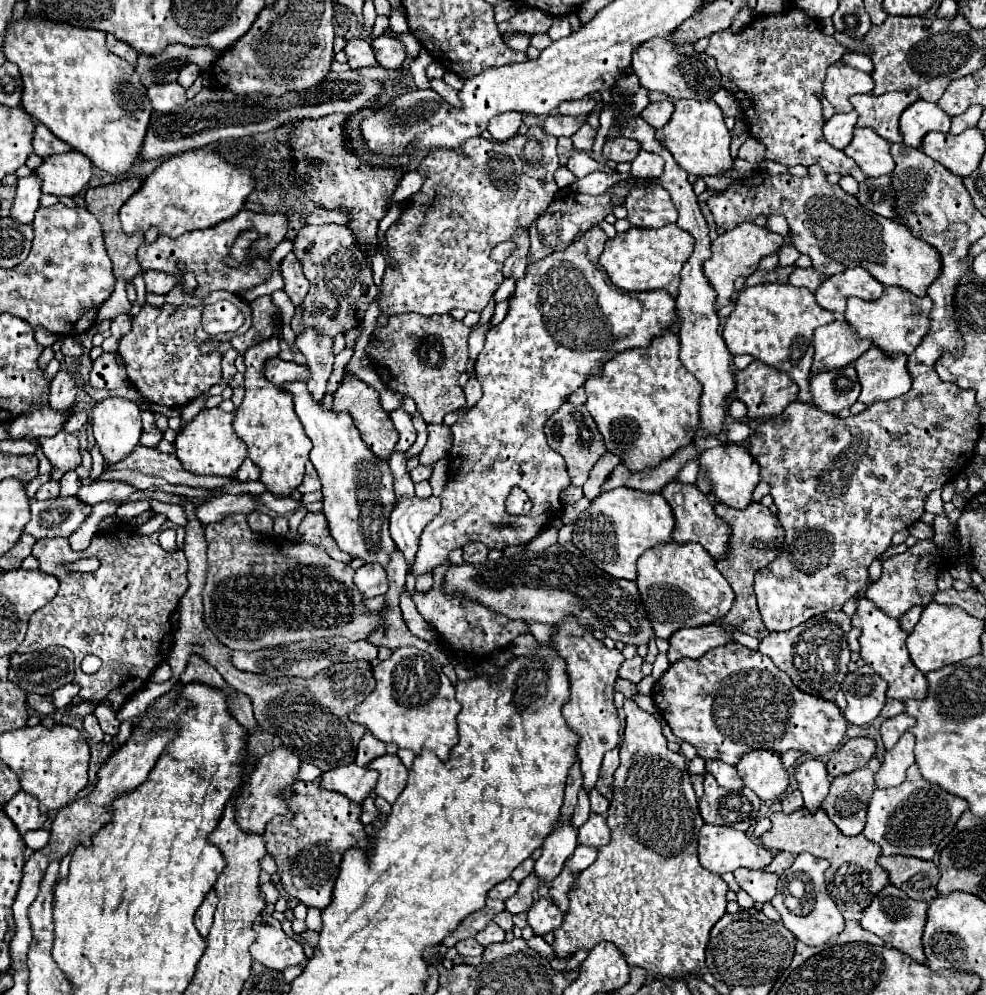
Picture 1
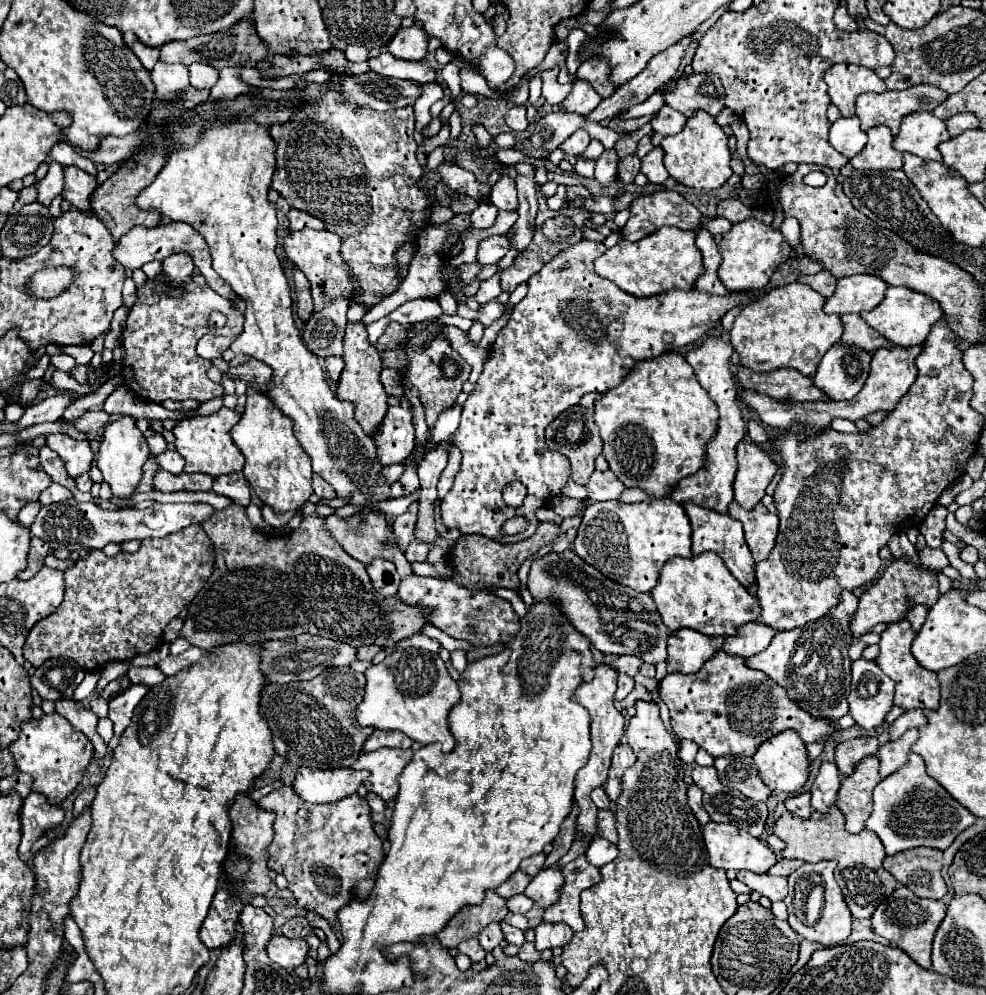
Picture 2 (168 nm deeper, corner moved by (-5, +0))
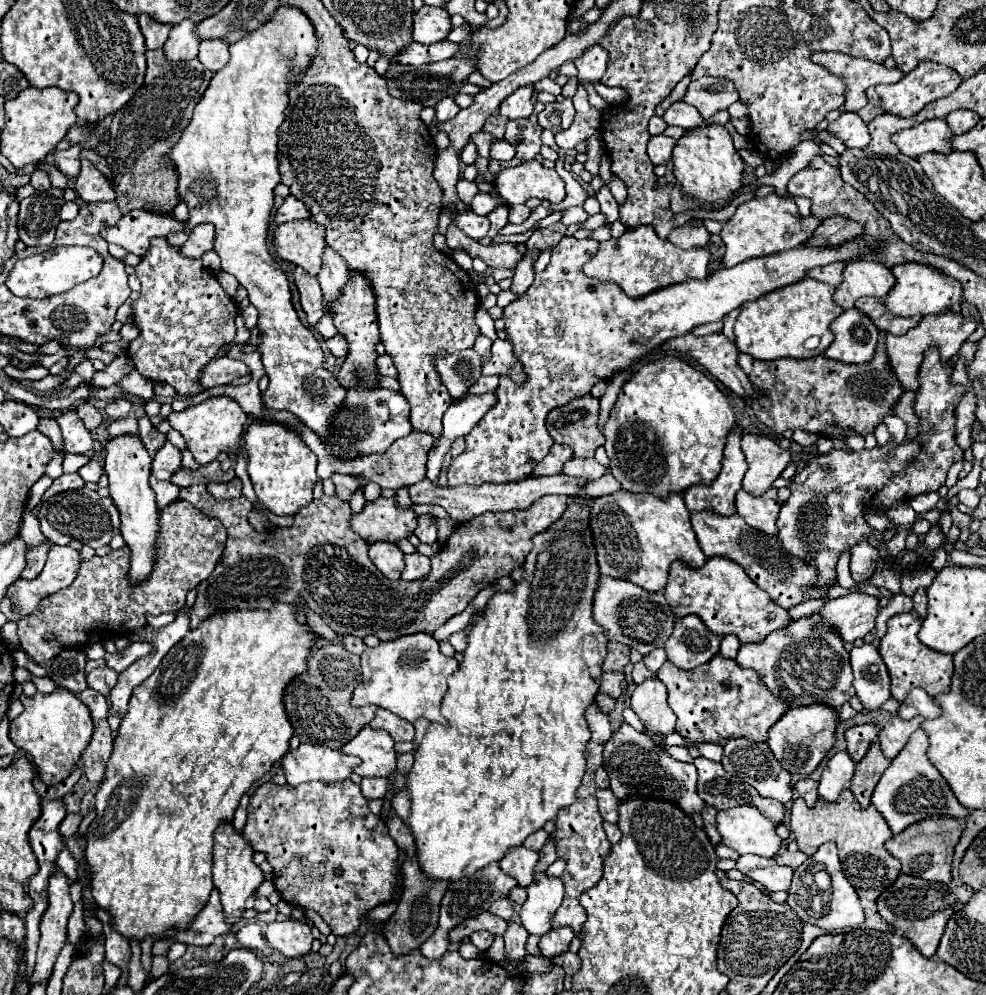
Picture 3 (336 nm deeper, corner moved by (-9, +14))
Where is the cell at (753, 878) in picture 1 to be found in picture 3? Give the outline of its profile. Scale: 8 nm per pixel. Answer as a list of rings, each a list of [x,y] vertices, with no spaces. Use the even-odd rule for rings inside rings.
[[[744,854],[736,860],[736,868],[748,876],[750,880],[758,882],[760,886],[776,892],[788,890],[792,882],[792,868],[776,864],[774,858],[762,858],[754,854]]]

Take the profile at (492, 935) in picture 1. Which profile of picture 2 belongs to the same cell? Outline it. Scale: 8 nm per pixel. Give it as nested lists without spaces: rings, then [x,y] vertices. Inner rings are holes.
[[[490,922],[490,924],[478,934],[478,942],[480,942],[480,946],[482,946],[484,950],[488,950],[488,952],[494,950],[502,940],[504,940],[504,934],[502,934],[498,922]]]

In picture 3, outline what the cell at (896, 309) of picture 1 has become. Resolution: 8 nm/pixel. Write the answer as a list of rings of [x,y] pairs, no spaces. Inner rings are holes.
[[[906,262],[906,264],[894,266],[892,272],[896,276],[896,286],[886,296],[884,304],[886,304],[886,308],[890,312],[894,312],[898,316],[938,314],[938,312],[950,310],[952,304],[962,302],[962,286],[960,286],[960,282],[954,280],[952,276],[946,276],[944,272],[940,272],[934,266],[920,264],[920,262]]]

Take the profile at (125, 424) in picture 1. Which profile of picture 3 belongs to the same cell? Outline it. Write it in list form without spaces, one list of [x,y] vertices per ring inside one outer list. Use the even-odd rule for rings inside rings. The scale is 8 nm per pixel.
[[[118,436],[106,444],[104,470],[110,478],[110,500],[120,512],[120,534],[124,544],[130,548],[130,576],[132,582],[140,584],[144,578],[152,574],[156,564],[156,542],[160,532],[160,512],[154,500],[154,492],[148,484],[152,458],[148,450],[142,446],[138,436]]]

